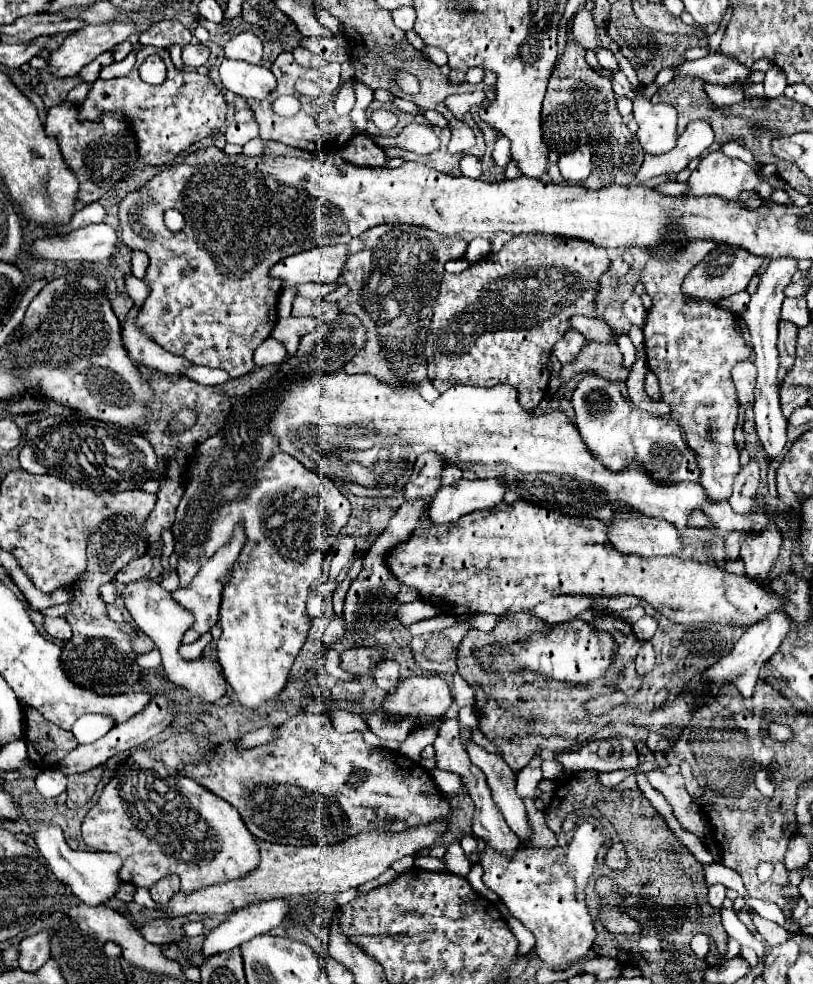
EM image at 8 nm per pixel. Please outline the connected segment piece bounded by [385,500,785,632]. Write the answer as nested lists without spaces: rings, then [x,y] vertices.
[[[517,500],[513,504],[497,504],[491,510],[477,510],[473,514],[467,514],[465,518],[459,518],[457,522],[451,522],[449,526],[423,526],[425,522],[419,522],[419,526],[413,530],[411,538],[407,542],[403,542],[401,546],[397,546],[397,550],[393,550],[393,554],[389,554],[389,558],[385,558],[389,570],[393,570],[393,574],[401,580],[401,584],[405,586],[413,586],[419,590],[421,598],[435,604],[439,612],[449,614],[449,616],[459,616],[459,614],[477,614],[477,612],[489,612],[489,614],[513,614],[513,612],[525,612],[535,608],[539,602],[545,602],[551,596],[559,596],[559,594],[575,594],[575,596],[589,596],[589,598],[597,598],[597,596],[619,596],[619,594],[633,594],[645,602],[649,602],[655,610],[659,610],[665,618],[669,618],[671,622],[677,624],[699,624],[699,622],[717,622],[717,624],[729,624],[733,628],[739,628],[741,632],[747,632],[753,624],[765,620],[771,612],[785,612],[785,602],[779,594],[757,586],[755,580],[747,578],[747,576],[735,576],[729,574],[717,566],[711,564],[699,564],[695,560],[681,560],[681,558],[643,558],[637,554],[623,554],[617,548],[609,548],[609,540],[605,538],[605,522],[599,522],[595,518],[587,518],[587,516],[567,516],[561,514],[557,510],[547,510],[543,506],[525,502],[525,500]]]

